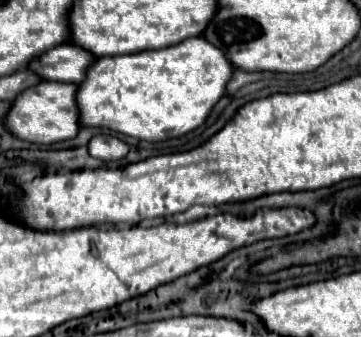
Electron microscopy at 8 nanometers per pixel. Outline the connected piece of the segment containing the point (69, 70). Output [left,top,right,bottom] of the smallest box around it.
[28,43,94,83]

